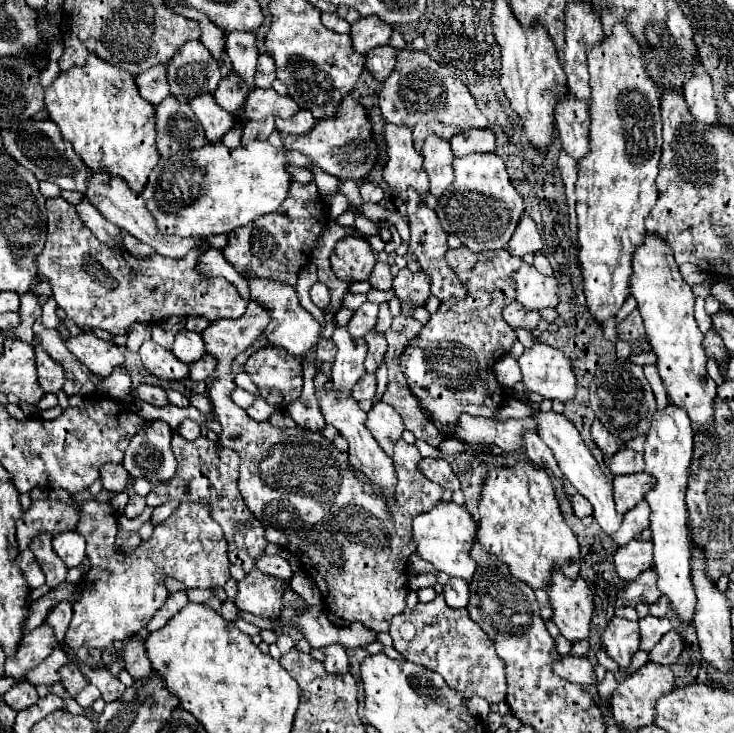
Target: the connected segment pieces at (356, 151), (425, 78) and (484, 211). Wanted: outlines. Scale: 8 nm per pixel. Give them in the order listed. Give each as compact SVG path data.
M350 96L342 100L342 106L338 106L338 112L334 116L318 120L308 134L288 136L284 140L284 146L306 154L314 162L314 166L336 176L338 180L358 180L362 176L368 176L378 156L376 142L372 140L372 128L366 120L366 110Z
M398 50L398 64L394 72L384 82L380 92L380 110L382 118L392 124L406 124L414 132L414 148L420 152L428 134L438 134L444 140L450 140L456 132L466 128L486 128L488 120L478 110L478 104L464 82L432 60L426 52L418 50Z
M498 154L454 158L454 182L438 198L436 214L448 234L456 234L470 252L504 248L524 214L524 200L512 186L504 160Z

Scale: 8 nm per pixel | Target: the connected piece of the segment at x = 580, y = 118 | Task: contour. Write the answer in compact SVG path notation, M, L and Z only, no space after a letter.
M570 94L566 96L566 100L558 102L556 110L556 128L558 128L558 136L562 140L562 150L580 160L582 156L586 156L586 152L590 152L590 112L588 112L588 104L574 100Z

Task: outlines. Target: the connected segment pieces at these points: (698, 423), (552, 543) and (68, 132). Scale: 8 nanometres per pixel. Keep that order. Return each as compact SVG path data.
M646 234L644 244L634 252L632 268L634 276L630 282L630 292L636 298L638 310L644 318L646 336L656 354L656 368L668 400L688 412L696 432L708 430L708 426L714 424L716 382L706 372L706 352L702 348L704 334L698 330L694 320L694 294L678 272L672 248L658 236Z
M518 460L514 466L498 466L486 472L480 500L478 500L478 512L480 512L480 524L478 524L478 536L476 542L486 550L496 554L502 562L510 566L510 572L526 582L530 588L544 588L550 582L550 574L554 566L560 566L562 572L568 578L576 578L580 572L580 544L562 518L562 512L558 508L558 500L554 494L552 480L548 472L542 466L534 466L528 460Z
M90 52L84 66L74 66L66 72L60 72L58 78L48 88L44 88L44 96L50 120L58 124L62 138L72 142L74 150L86 162L88 168L106 168L110 174L122 176L134 192L140 192L146 186L152 168L158 164L154 106L140 96L134 76L122 72L120 68L114 68L112 64L106 64L104 60L98 60L98 56Z

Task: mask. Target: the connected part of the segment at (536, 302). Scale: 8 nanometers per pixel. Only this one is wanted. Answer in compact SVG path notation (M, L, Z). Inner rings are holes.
M522 264L518 272L514 272L516 300L526 308L540 310L546 306L558 304L558 282L554 276L542 276L532 264Z

